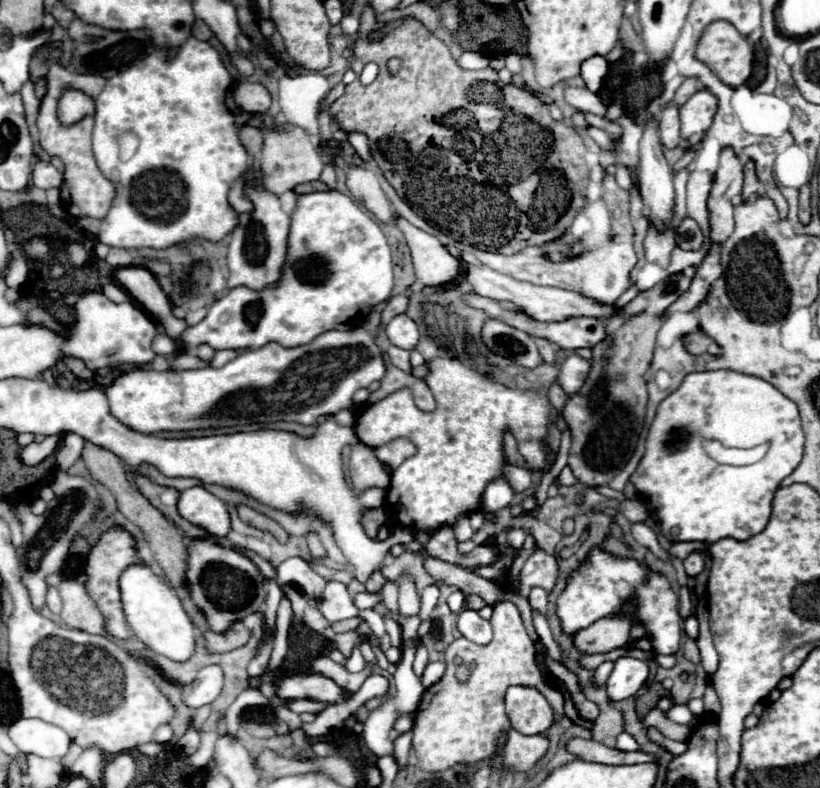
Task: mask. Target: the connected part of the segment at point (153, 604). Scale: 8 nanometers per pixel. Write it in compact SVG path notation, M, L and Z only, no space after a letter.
M130 566L120 576L120 594L126 620L136 638L140 638L152 652L162 654L174 662L186 662L196 650L196 628L188 618L174 588L150 566Z

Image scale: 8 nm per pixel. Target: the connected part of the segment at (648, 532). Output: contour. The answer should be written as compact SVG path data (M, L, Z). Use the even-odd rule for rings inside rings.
M642 522L632 524L632 536L634 536L634 540L636 540L638 544L646 546L646 548L648 548L652 554L656 554L660 560L662 560L662 558L668 558L666 550L662 550L662 546L660 546L660 542L658 542L658 534L656 534L652 528L648 528L646 524L642 524Z

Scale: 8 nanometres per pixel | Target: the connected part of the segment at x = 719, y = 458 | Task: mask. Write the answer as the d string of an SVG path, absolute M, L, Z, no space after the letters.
M716 370L716 372L692 372L688 374L680 388L674 390L668 398L664 398L658 406L656 418L652 422L652 428L648 432L648 440L646 440L646 454L642 458L642 462L638 464L636 472L632 474L632 484L638 488L638 492L644 496L648 496L648 508L654 512L654 516L660 522L662 534L670 540L670 542L688 542L688 540L700 540L706 544L712 544L720 538L736 538L736 540L746 540L758 532L762 532L770 520L770 512L772 512L772 498L776 488L780 486L780 482L794 472L794 468L800 464L802 460L802 446L804 446L804 434L802 434L802 426L800 426L800 416L798 416L798 408L792 400L788 400L784 394L780 394L770 382L762 380L762 378L754 378L748 374L740 374L740 372L732 372L732 370Z

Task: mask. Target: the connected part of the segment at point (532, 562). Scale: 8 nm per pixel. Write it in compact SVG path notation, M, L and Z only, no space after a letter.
M535 550L523 565L522 572L518 576L518 592L520 596L528 596L530 588L544 588L546 592L552 592L558 580L560 568L557 558L543 550Z

